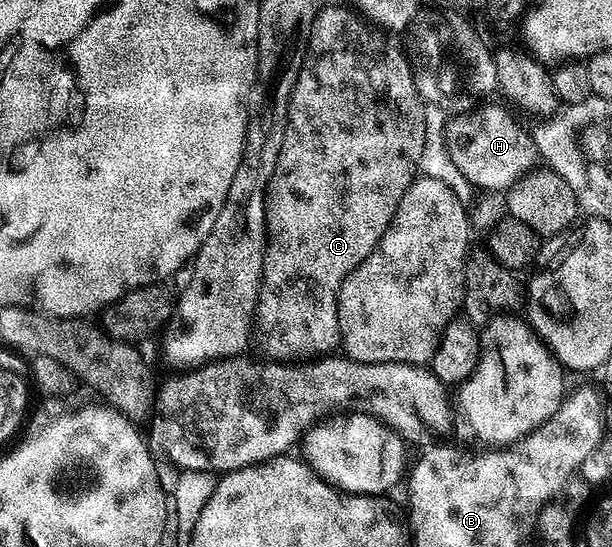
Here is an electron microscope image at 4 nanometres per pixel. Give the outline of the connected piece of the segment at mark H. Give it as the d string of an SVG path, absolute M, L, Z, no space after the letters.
M507 104L504 105L484 105L481 109L476 107L461 112L446 125L448 151L464 178L477 190L507 191L538 165L538 150L533 134L527 133L512 118L513 110Z

